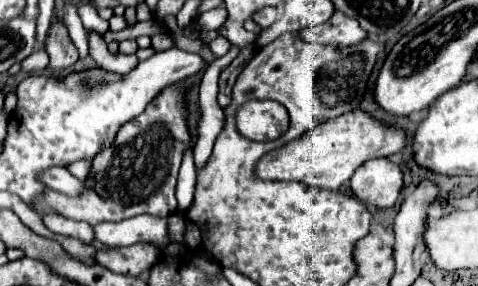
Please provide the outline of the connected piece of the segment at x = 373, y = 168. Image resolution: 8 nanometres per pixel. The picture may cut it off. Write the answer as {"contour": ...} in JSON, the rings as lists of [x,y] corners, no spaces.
{"contour":[[[386,158],[364,162],[350,178],[354,196],[376,208],[392,208],[402,188],[402,170]]]}

